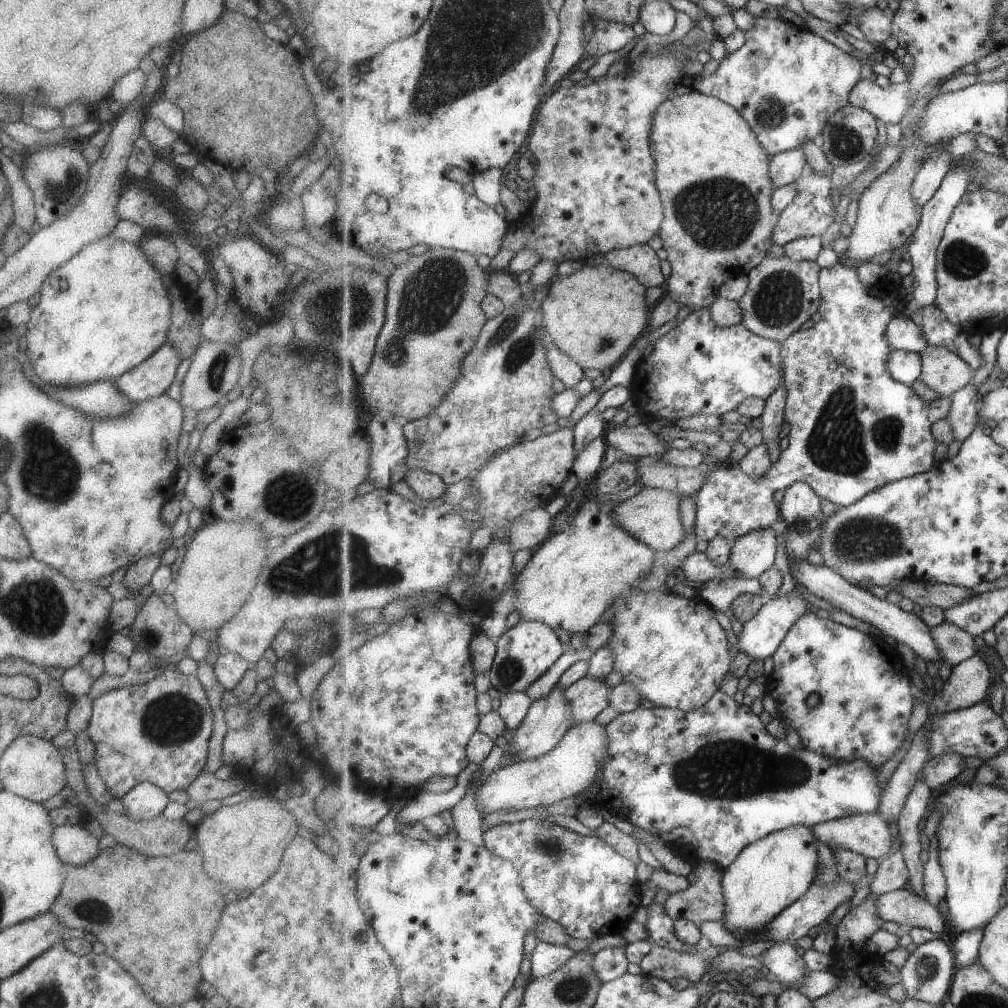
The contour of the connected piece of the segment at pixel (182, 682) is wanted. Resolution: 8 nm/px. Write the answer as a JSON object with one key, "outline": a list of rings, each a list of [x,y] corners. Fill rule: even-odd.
{"outline":[[[160,670],[158,676],[148,683],[115,688],[93,701],[93,713],[86,731],[96,749],[94,764],[114,797],[121,799],[143,782],[152,783],[170,794],[174,790],[186,791],[206,768],[213,718],[206,690],[196,674]]]}

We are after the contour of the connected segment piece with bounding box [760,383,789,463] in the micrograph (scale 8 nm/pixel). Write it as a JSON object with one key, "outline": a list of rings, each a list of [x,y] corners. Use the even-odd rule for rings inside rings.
{"outline":[[[786,384],[778,387],[778,390],[767,400],[766,412],[760,417],[762,429],[765,432],[766,442],[771,448],[771,455],[777,463],[783,454],[780,448],[780,432],[787,422],[787,402],[789,399],[789,388]]]}

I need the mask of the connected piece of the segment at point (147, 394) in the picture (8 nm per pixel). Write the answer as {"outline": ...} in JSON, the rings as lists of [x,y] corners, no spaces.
{"outline":[[[166,341],[136,368],[114,379],[118,388],[134,402],[147,401],[166,394],[174,382],[176,369],[181,362],[179,350]]]}

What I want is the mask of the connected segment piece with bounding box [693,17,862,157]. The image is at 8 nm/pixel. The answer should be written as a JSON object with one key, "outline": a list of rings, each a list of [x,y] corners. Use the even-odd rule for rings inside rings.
{"outline":[[[782,17],[756,18],[755,25],[746,34],[747,43],[740,50],[727,54],[715,73],[697,78],[693,89],[733,104],[750,121],[753,130],[774,157],[802,147],[807,141],[814,141],[838,111],[852,104],[853,90],[862,80],[862,62],[852,54],[844,52],[806,26],[797,26]]]}

